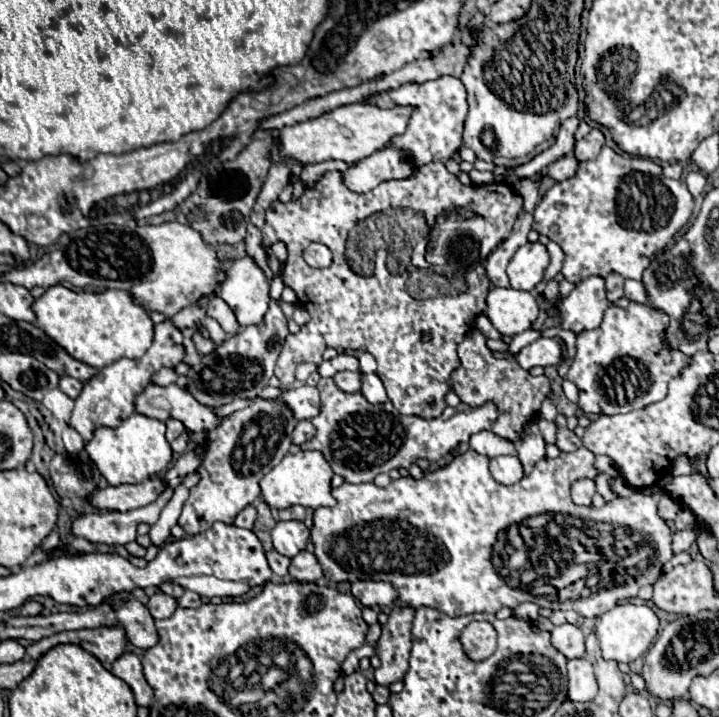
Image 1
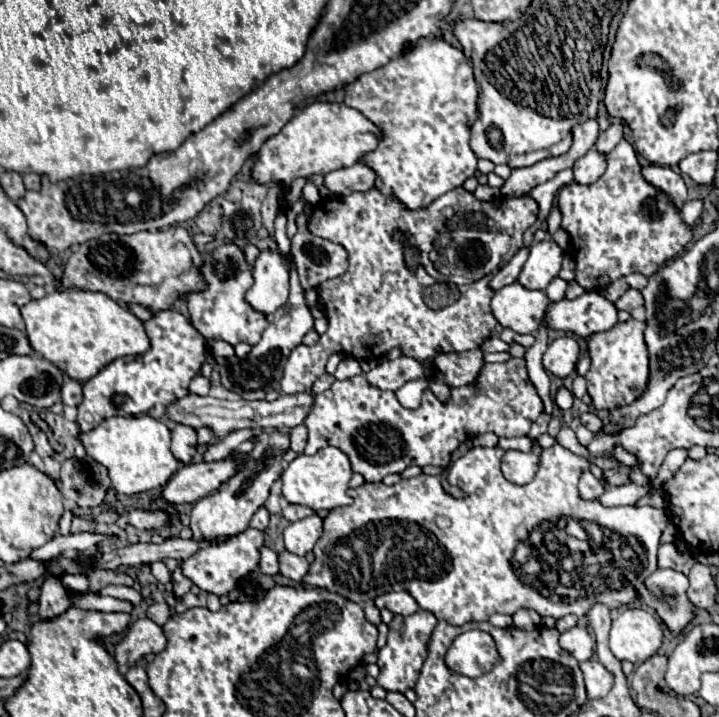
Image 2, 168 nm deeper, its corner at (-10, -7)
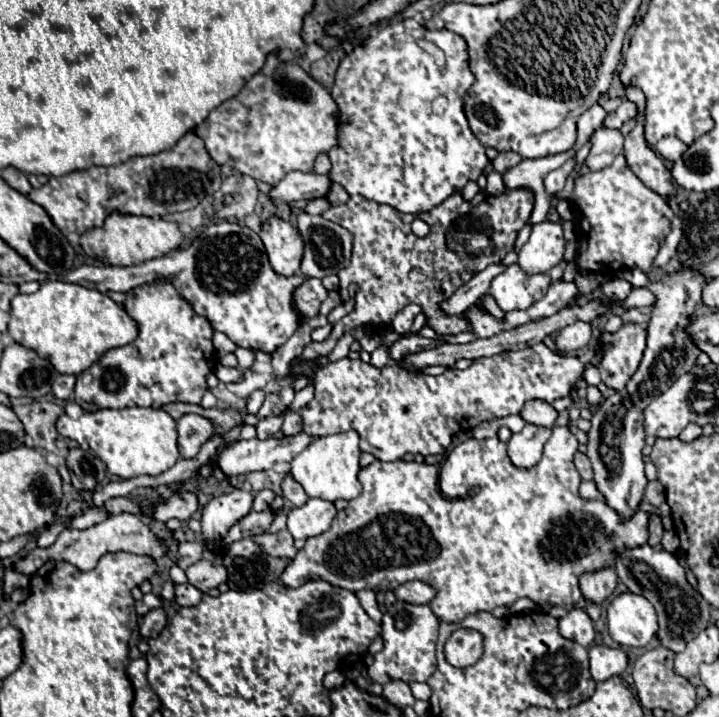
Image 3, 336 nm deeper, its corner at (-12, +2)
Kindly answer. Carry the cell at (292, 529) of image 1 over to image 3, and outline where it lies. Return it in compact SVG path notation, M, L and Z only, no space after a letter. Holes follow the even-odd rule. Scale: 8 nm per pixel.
M308 499L304 507L292 509L288 515L288 531L294 539L310 539L322 535L332 519L336 517L336 507L324 499Z

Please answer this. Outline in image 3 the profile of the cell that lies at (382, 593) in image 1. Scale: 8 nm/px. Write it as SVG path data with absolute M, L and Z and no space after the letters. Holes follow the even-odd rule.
M408 581L400 587L394 589L394 595L400 599L400 601L406 601L406 603L414 603L414 605L424 605L424 603L430 603L430 599L436 595L434 587L422 583L422 581Z

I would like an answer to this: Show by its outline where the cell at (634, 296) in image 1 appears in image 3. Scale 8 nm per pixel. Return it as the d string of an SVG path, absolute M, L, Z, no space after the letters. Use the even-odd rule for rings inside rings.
M612 279L612 281L608 281L608 283L602 285L604 295L608 295L610 299L616 299L616 301L624 301L630 295L632 289L634 287L626 279Z

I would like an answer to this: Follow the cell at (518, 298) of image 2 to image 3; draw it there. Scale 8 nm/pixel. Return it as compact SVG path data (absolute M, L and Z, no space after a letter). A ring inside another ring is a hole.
M518 263L508 265L504 273L500 273L490 287L490 295L496 299L502 311L528 309L534 301L542 299L550 287L550 275L528 275L522 271Z

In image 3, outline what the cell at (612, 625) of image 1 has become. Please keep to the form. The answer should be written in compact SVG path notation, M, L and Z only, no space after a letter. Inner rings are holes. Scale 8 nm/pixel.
M622 593L614 597L606 611L606 623L612 639L626 649L646 647L658 633L652 603L636 593Z

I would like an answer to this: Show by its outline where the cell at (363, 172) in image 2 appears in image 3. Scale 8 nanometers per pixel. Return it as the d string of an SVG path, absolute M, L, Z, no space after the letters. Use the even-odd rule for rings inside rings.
M294 171L294 173L288 173L276 187L272 187L268 195L278 205L278 203L312 199L312 197L326 197L330 191L330 185L332 185L332 179L328 173L316 175L316 173Z

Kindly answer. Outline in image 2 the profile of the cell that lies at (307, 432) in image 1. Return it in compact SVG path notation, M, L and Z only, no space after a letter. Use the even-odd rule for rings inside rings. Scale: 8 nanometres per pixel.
M298 424L298 428L292 428L290 430L290 448L296 454L302 454L304 452L304 446L306 446L306 438L308 438L306 426L304 424Z

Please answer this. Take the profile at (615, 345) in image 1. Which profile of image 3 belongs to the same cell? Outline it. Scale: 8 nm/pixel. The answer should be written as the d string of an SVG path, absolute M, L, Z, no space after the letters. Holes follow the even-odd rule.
M626 323L616 333L602 333L598 343L602 383L614 391L622 391L642 361L646 329L638 323Z

